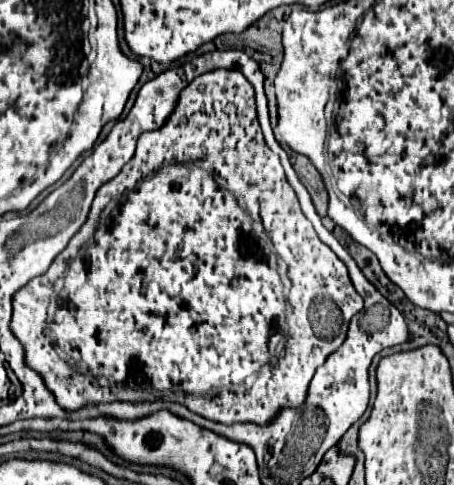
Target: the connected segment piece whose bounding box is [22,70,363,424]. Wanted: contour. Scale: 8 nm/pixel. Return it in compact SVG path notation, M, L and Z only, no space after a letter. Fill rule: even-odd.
M213 70L213 72L207 72L207 74L203 74L203 76L199 76L199 78L195 78L195 80L193 80L193 82L191 82L191 84L189 84L189 86L187 86L187 88L185 88L185 90L183 90L183 92L181 92L181 96L179 96L179 104L177 104L177 108L175 108L175 112L173 112L173 114L171 114L171 118L169 118L169 120L167 120L167 124L165 124L165 126L163 126L163 128L159 128L159 130L155 130L155 132L159 132L159 144L147 144L147 140L139 140L139 142L137 142L137 152L135 152L135 156L133 156L133 158L131 158L131 160L129 160L129 164L125 164L125 168L123 168L123 170L121 170L121 172L119 172L119 176L117 176L117 178L115 178L115 184L109 184L109 182L107 182L107 184L103 184L103 188L99 188L99 192L97 192L97 196L95 196L95 200L93 200L93 208L91 208L91 214L89 214L89 222L87 222L87 224L85 224L85 226L83 226L83 228L81 228L81 232L79 232L79 234L77 234L77 236L75 236L75 238L73 238L73 240L71 240L71 242L69 242L69 246L67 246L67 248L65 248L65 250L63 250L63 252L61 252L61 254L59 254L59 256L57 256L57 258L55 258L55 262L53 262L53 264L51 264L51 268L49 268L49 270L47 270L47 272L45 272L45 274L47 274L47 276L45 276L45 284L49 284L49 288L45 288L45 290L41 290L41 294L47 294L47 296L53 296L53 298L54 298L54 285L53 285L53 284L55 284L55 280L57 280L57 278L63 278L63 274L65 274L65 284L63 284L63 290L61 290L61 296L59 296L59 298L61 298L61 306L59 306L59 310L57 310L57 312L55 312L55 320L53 320L53 324L49 324L49 330L51 330L51 336L47 336L47 328L45 328L45 330L39 330L39 332L37 332L37 340L39 340L39 344L22 344L22 345L23 345L23 347L24 347L24 350L25 350L25 362L27 362L27 365L28 365L28 366L29 366L29 367L30 367L30 368L32 368L32 369L33 369L33 370L36 370L36 372L38 372L38 373L39 373L39 374L40 374L40 376L41 376L41 377L42 377L42 378L44 378L44 379L43 379L43 381L44 381L44 383L45 383L45 384L47 384L47 388L49 388L49 390L51 390L51 392L53 392L53 394L55 394L55 398L57 398L57 402L59 402L59 406L63 406L63 408L65 408L65 410L77 410L77 408L81 408L81 406L85 406L85 404L99 404L99 402L113 402L113 400L131 400L131 402L133 402L133 400L157 400L157 398L163 398L163 400L171 400L171 402L179 402L179 404L183 404L183 406L187 406L187 408L189 408L189 410L191 410L191 412L195 412L195 414L199 414L199 416L205 416L205 418L207 418L207 420L213 420L213 422L223 422L223 424L235 424L235 422L255 422L255 424L267 424L267 422L271 422L271 420L273 420L273 416L275 416L275 414L277 414L277 412L279 412L279 410L281 410L281 408L283 408L283 406L299 406L299 404L301 404L301 402L303 402L303 400L305 400L305 396L307 396L307 388L303 388L303 396L299 396L299 388L291 388L291 376L283 376L283 372L291 372L291 368L317 368L317 366L321 366L321 364L323 364L323 362L325 362L325 360L327 360L327 356L329 356L329 354L331 354L331 352L335 352L335 350L337 350L337 348L339 348L339 346L341 346L341 344L343 344L343 340L345 340L345 336L347 336L347 326L349 326L349 320L351 320L351 318L353 318L353 316L355 316L355 314L357 314L357 312L359 312L359 310L361 310L361 308L363 308L363 298L361 298L361 296L359 296L359 294L357 294L357 292L355 292L355 288L353 288L353 284L351 284L351 280L349 280L349 276L347 276L347 268L345 268L345 264L343 264L343 262L341 262L341 260L339 260L339 258L337 258L337 256L335 256L335 254L333 254L333 252L331 252L331 250L329 250L329 248L327 248L327 246L325 246L325 244L323 244L323 242L321 242L321 240L319 240L319 238L317 238L317 234L315 234L315 230L313 230L313 226L311 226L311 222L309 222L309 220L307 220L307 218L305 218L305 216L303 216L303 212L301 212L301 208L299 208L299 200L297 200L297 196L295 196L295 192L293 192L293 188L291 188L291 186L289 186L289 182L287 182L287 178L285 178L285 172L283 172L283 168L281 168L281 162L279 162L279 156L277 156L277 154L275 154L275 152L271 152L271 148L269 148L269 146L267 146L267 144L265 144L265 140L263 140L263 132L261 132L261 126L259 126L259 120L257 120L257 104L255 104L255 90L253 90L253 86L251 86L251 84L249 84L249 80L247 80L247 78L245 78L245 76L243 76L243 74L241 74L241 72L239 72L239 70ZM195 160L199 160L199 162L201 162L201 164L203 164L203 168L195 168L195 166L191 166L191 164L193 164L193 162L195 162ZM91 232L95 232L95 234L93 234L93 242L91 242L91 246L87 246L87 248L83 248L83 244L87 244L87 240L91 240ZM283 316L287 316L287 326L289 326L289 330L287 330L287 336L285 336L285 334L283 334L283 332L281 332L281 318L283 318ZM253 374L255 374L255 376L257 376L257 380L259 380L259 378L261 378L261 382L259 382L259 384L257 384L257 380L255 380L255 384L247 384L247 386L245 386L245 380L249 380L249 378L251 378L251 376L253 376Z

